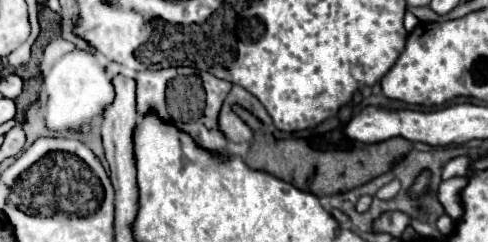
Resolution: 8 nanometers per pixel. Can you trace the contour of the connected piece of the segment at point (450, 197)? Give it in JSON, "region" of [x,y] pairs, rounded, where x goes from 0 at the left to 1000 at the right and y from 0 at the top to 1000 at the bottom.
{"region":[[[928,731],[928,740],[916,740],[900,764],[895,781],[895,822],[900,839],[908,847],[912,880],[928,905],[941,905],[949,888],[949,864],[945,864],[945,781],[957,764],[957,740],[953,731]]]}

